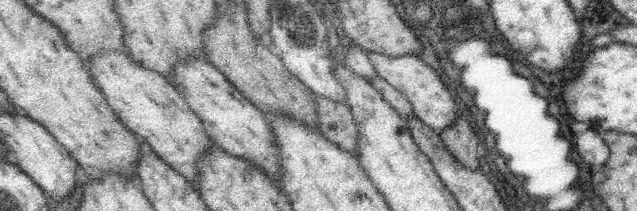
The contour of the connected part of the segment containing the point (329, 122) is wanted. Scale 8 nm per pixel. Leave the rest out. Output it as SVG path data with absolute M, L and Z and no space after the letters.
M316 95L321 120L322 133L331 142L339 143L343 150L349 150L359 156L361 135L353 109L348 104Z

